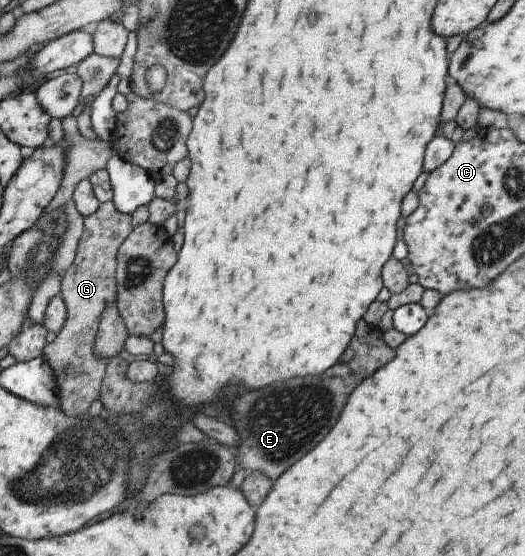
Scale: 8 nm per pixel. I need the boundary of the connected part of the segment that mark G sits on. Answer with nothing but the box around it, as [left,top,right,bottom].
[41,201,132,416]

